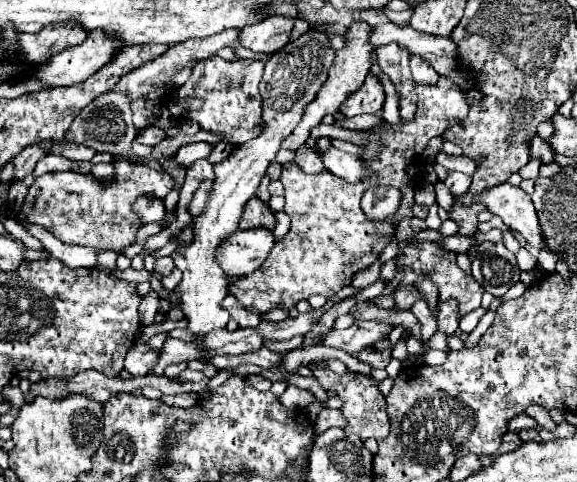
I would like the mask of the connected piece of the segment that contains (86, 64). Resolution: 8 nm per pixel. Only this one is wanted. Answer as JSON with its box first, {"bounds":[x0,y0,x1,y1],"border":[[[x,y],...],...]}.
{"bounds":[31,33,125,87],"border":[[[89,33],[81,45],[53,55],[49,65],[41,65],[31,73],[51,87],[77,85],[107,65],[113,53],[119,53],[119,47],[125,47],[123,41],[107,41],[103,33]]]}

